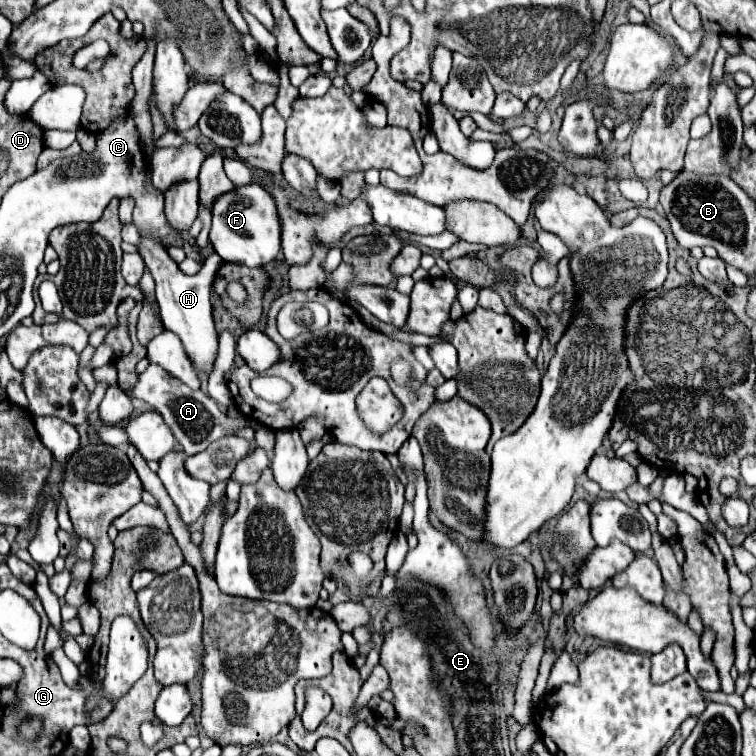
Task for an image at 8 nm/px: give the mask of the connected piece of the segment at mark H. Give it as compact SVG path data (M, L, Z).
M141 239L139 253L141 253L145 265L149 267L151 275L155 279L155 285L157 285L155 287L155 297L157 297L157 305L161 309L163 327L173 331L181 339L183 349L185 349L189 361L193 363L193 367L197 371L211 373L215 369L215 361L217 361L217 353L219 353L213 307L211 307L211 289L213 289L215 273L223 263L221 257L217 257L213 253L203 261L201 271L197 275L185 275L177 267L177 263L171 261L169 253L163 251L163 249L157 249L157 245L153 245L153 241Z

